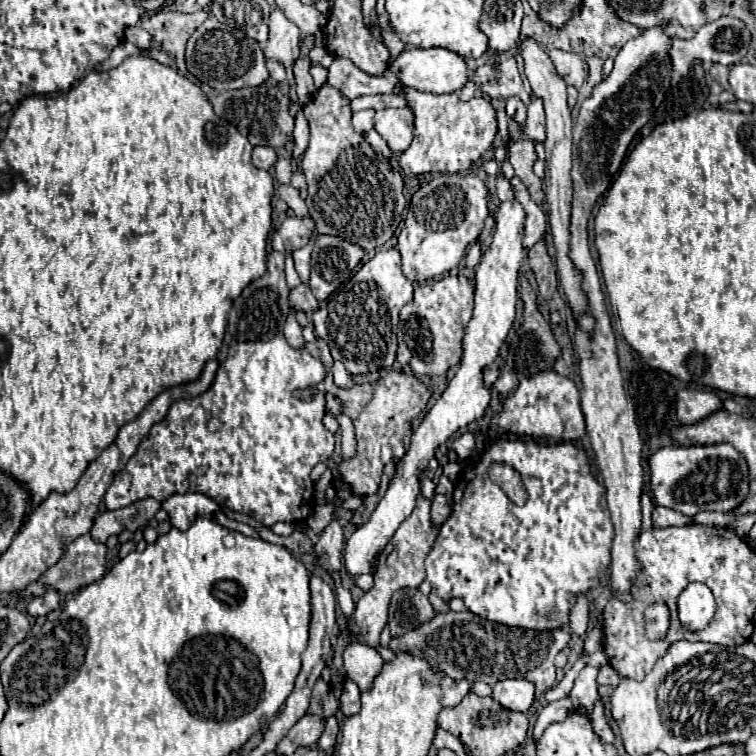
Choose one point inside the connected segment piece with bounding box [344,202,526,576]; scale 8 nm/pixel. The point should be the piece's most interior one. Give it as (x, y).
(465, 400)

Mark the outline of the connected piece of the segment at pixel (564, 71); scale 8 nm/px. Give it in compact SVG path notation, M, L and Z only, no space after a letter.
M550 50L548 56L554 62L556 72L564 78L566 84L574 88L582 86L582 82L586 80L586 64L582 64L582 58L564 50Z

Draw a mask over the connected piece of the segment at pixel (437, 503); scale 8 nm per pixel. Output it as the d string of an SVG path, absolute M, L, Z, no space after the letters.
M436 494L434 500L432 500L432 510L430 510L430 516L432 516L432 524L440 528L440 524L448 518L452 506L450 506L450 500L444 496L444 494Z

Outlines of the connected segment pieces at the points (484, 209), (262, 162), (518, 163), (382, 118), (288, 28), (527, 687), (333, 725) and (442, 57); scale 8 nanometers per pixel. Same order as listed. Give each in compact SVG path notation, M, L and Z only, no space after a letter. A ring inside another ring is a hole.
M440 174L422 186L410 200L396 242L404 276L412 282L424 282L456 268L464 258L466 246L480 236L488 214L488 188L474 174ZM450 218L454 224L450 224Z
M254 146L252 150L252 164L256 168L268 170L270 166L276 164L276 150L270 146Z
M532 140L514 142L512 148L508 150L508 160L512 162L512 166L516 170L516 176L528 186L532 200L536 203L544 202L545 194L542 192L542 182L532 172L532 164L536 160L534 142Z
M408 106L378 110L374 116L374 128L388 142L388 148L394 154L402 154L412 142L414 114Z
M274 10L270 14L270 38L264 46L264 58L272 58L284 68L290 68L300 56L298 40L300 30L282 14L282 10Z
M508 678L494 684L492 698L506 710L528 712L534 704L534 684L522 678Z
M330 716L330 718L326 718L326 730L318 740L318 748L324 750L326 754L332 754L334 746L336 746L336 736L338 736L338 720L336 720L336 716Z
M406 48L390 64L390 70L396 74L398 82L402 82L404 86L416 88L420 92L430 92L430 94L456 92L456 90L464 88L464 84L470 78L470 70L468 70L466 62L458 54L454 54L446 48Z

